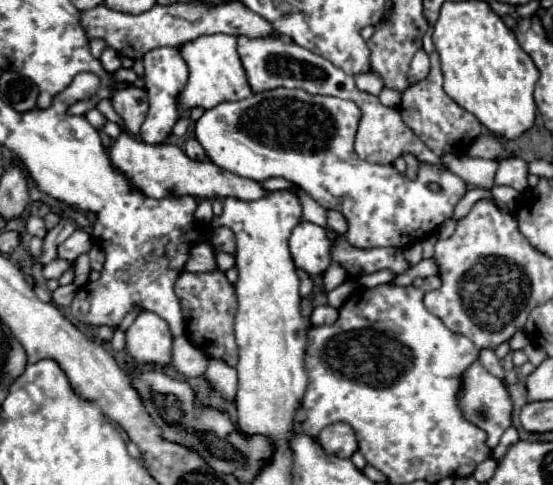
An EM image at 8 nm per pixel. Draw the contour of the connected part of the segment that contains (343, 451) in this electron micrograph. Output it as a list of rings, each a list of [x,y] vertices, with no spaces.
[[[334,422],[326,426],[318,434],[320,444],[326,448],[326,452],[342,456],[342,458],[352,458],[352,454],[358,450],[358,440],[354,434],[354,428],[346,422]]]

